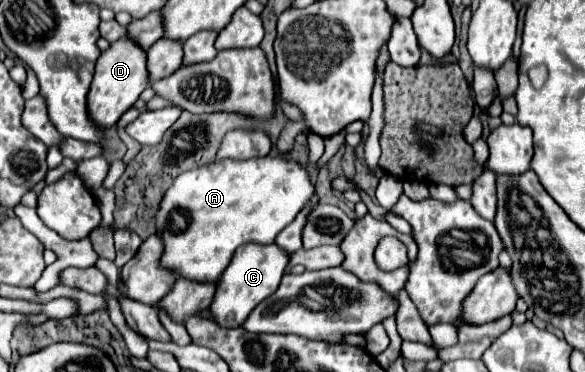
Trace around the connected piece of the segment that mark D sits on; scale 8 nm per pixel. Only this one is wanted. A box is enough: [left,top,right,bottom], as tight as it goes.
[87,38,149,130]

